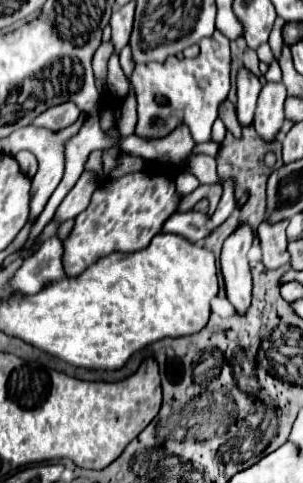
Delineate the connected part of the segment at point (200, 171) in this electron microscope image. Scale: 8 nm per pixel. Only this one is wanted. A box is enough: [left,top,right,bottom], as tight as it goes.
[186,153,222,185]

